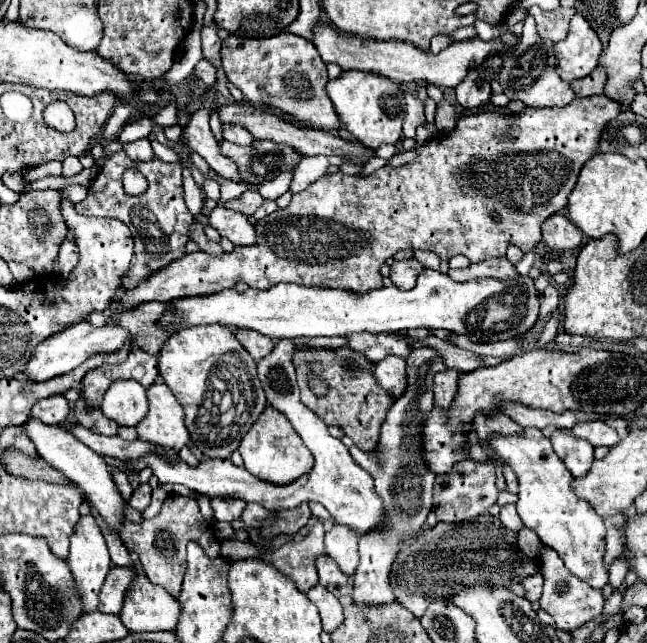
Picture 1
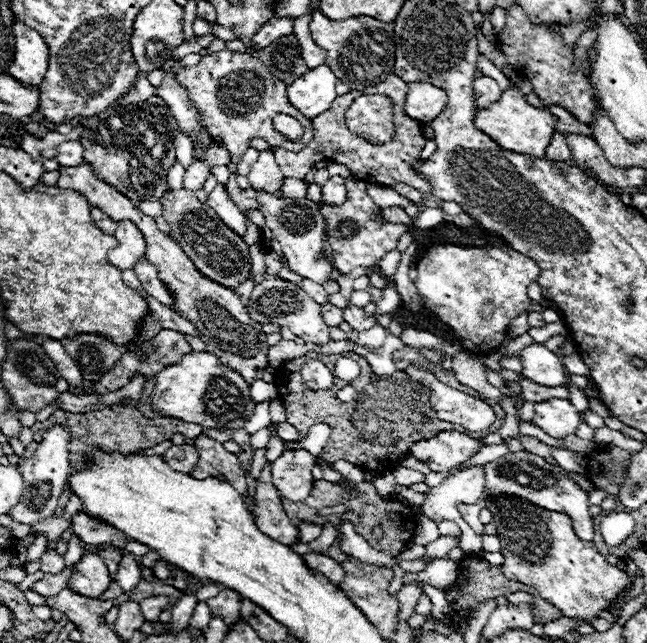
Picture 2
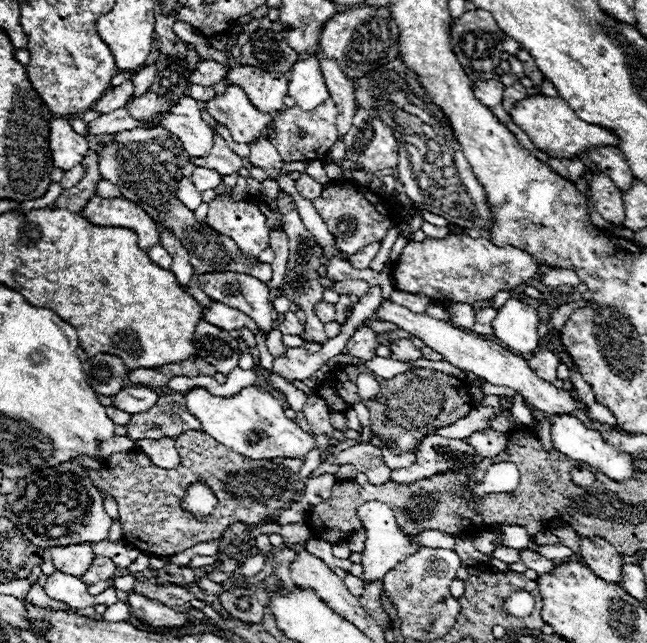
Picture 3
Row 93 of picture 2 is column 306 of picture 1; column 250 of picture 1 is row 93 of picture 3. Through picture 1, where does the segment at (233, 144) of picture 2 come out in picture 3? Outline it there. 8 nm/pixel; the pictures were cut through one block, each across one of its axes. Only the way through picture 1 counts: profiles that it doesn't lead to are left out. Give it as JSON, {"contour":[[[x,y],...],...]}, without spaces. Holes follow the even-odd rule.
{"contour":[[[238,66],[238,68],[232,68],[226,74],[226,84],[228,86],[240,86],[246,92],[246,96],[250,98],[250,102],[254,106],[258,106],[258,110],[262,110],[264,114],[272,114],[272,112],[282,110],[284,96],[288,94],[288,78],[284,74],[264,72],[264,70],[258,70],[254,66]]]}

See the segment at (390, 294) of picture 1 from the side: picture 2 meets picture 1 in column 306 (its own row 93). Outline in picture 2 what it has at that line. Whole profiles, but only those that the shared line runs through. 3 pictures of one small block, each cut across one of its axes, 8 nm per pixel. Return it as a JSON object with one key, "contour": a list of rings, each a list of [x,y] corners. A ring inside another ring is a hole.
{"contour":[[[324,64],[318,68],[310,68],[306,74],[296,78],[288,86],[288,98],[294,108],[298,108],[306,118],[314,118],[330,108],[336,94],[338,78]]]}

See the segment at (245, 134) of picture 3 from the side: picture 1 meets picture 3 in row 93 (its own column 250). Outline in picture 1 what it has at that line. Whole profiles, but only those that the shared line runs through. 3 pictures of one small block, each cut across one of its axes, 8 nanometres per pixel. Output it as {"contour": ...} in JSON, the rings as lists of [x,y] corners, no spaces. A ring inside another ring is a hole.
{"contour":[[[216,206],[210,216],[210,226],[216,228],[220,232],[220,236],[228,238],[232,244],[254,244],[256,242],[256,234],[254,234],[254,226],[248,222],[248,216],[236,210],[228,210],[228,208],[220,208]]]}

